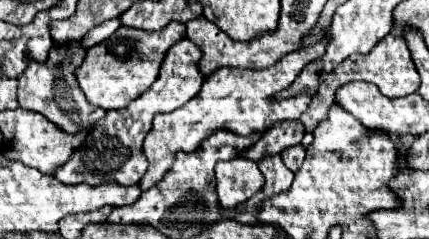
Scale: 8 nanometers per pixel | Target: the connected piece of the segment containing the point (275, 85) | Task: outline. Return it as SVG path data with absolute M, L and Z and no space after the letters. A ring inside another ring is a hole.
M322 38L314 46L286 54L282 60L278 60L274 66L270 66L266 70L218 68L218 70L214 70L214 74L206 76L202 90L190 102L186 102L182 108L178 108L170 114L156 114L154 122L152 122L152 130L144 138L144 156L148 160L148 170L146 170L144 178L140 180L142 190L150 190L152 186L156 186L162 180L162 176L166 174L166 170L170 170L170 166L174 162L176 152L180 152L180 150L194 152L198 148L198 144L218 128L230 130L240 136L250 136L254 132L268 130L272 124L276 124L280 120L300 118L300 114L310 104L308 94L300 94L296 98L288 98L288 100L280 100L280 102L272 100L272 94L290 86L306 64L322 58L324 50L326 50L326 38Z

